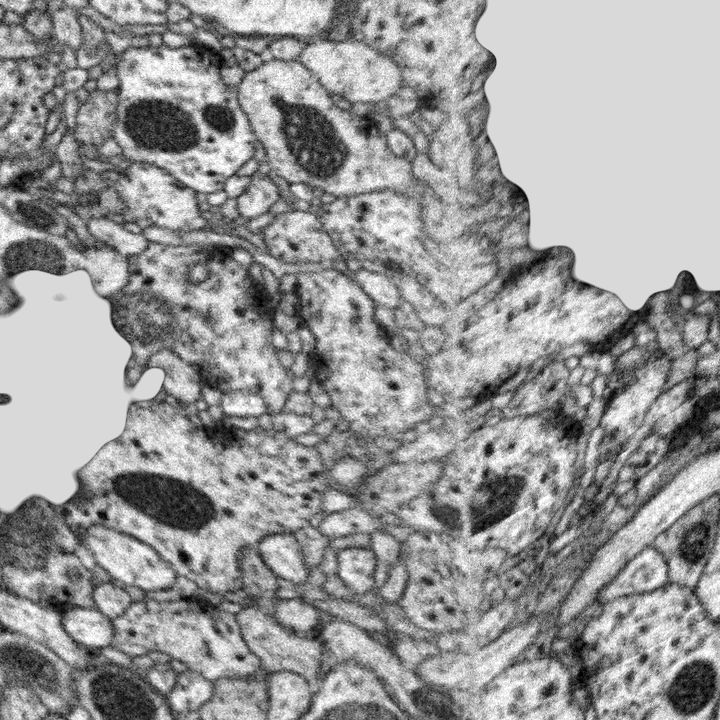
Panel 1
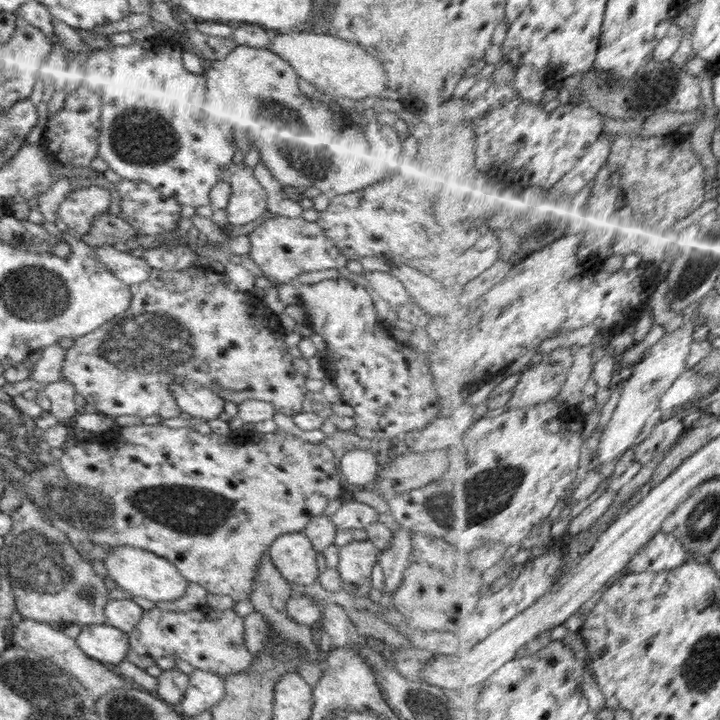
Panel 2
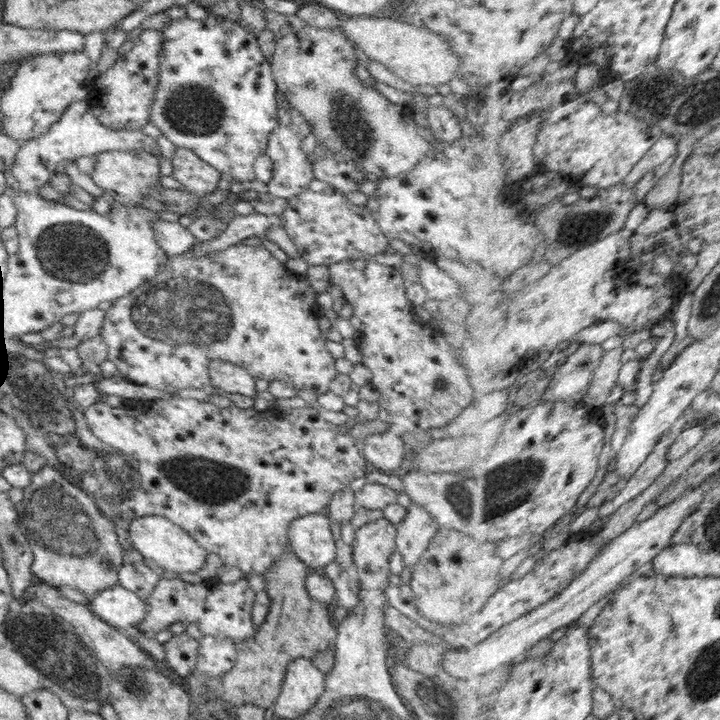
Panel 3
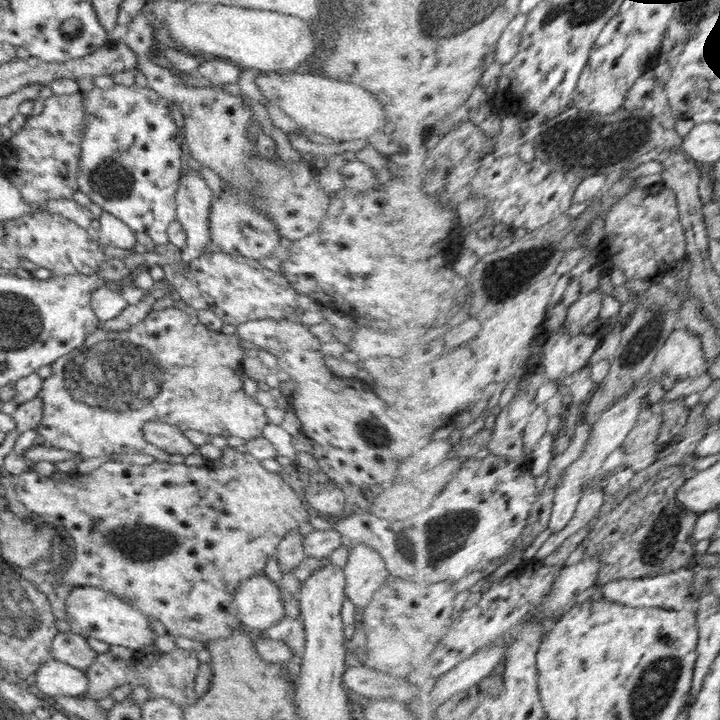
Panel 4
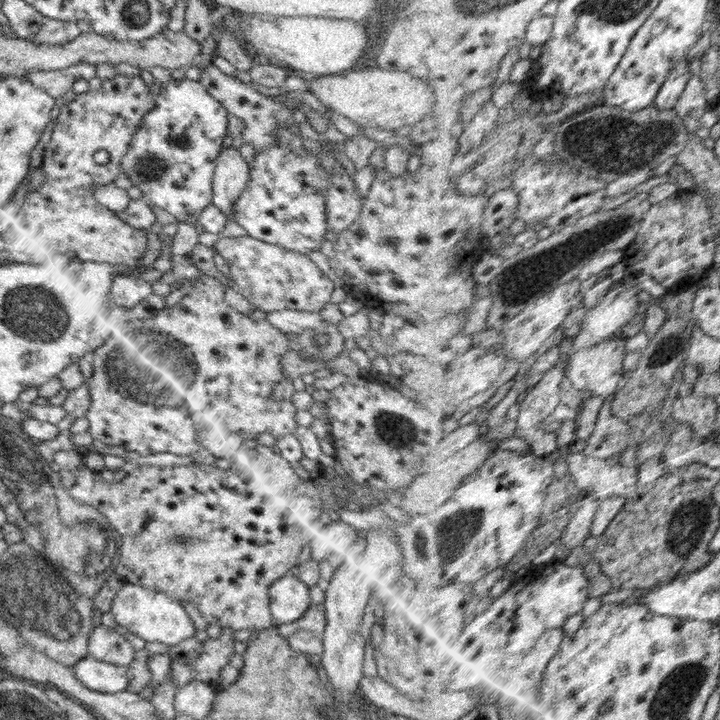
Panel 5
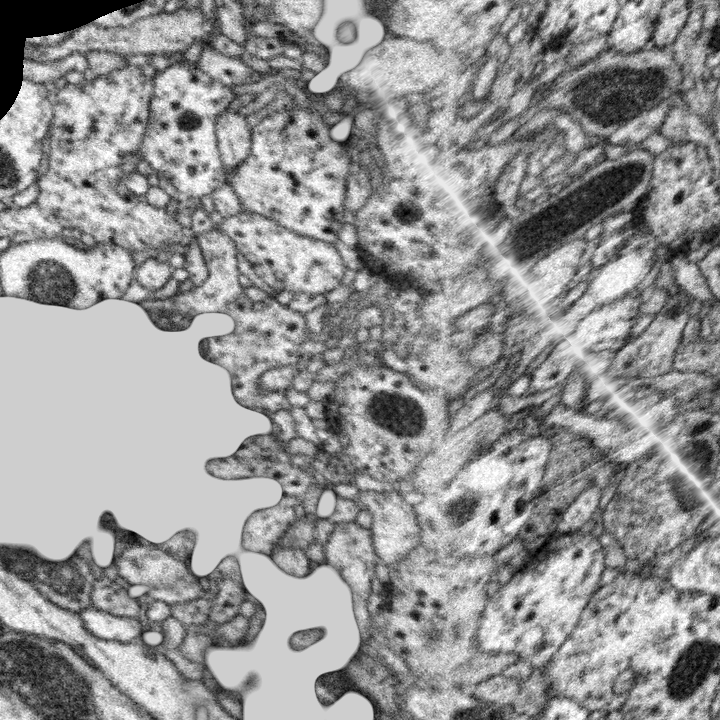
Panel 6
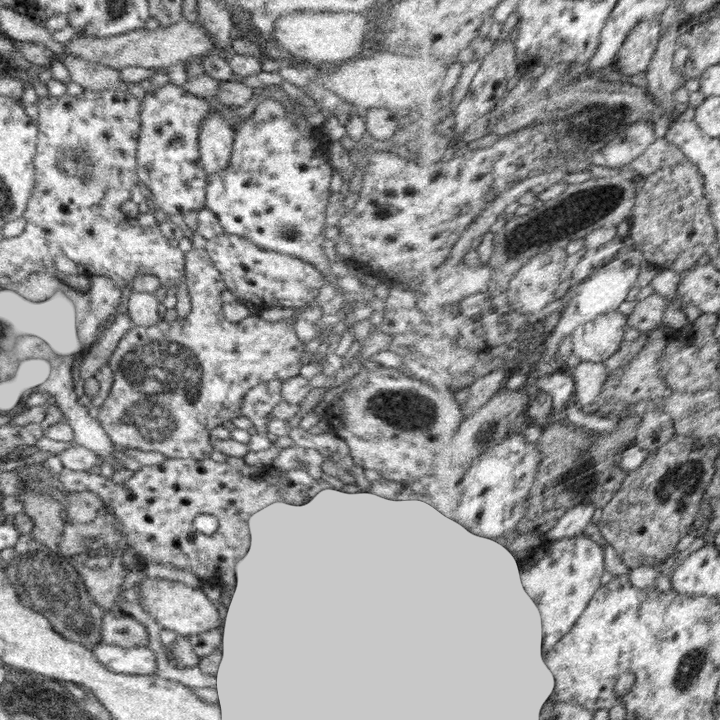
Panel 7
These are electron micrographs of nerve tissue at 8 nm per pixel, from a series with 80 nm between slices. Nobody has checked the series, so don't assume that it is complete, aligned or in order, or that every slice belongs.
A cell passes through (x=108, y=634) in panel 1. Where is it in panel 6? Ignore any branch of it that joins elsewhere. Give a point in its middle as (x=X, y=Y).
(x=117, y=629)

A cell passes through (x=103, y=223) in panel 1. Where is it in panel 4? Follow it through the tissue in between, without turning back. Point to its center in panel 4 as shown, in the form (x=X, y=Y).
(x=107, y=304)

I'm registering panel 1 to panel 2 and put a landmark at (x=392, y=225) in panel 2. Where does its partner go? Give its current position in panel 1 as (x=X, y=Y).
(x=396, y=229)

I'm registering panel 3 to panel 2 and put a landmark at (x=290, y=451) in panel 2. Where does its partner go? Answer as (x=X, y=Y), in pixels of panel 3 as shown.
(x=313, y=430)

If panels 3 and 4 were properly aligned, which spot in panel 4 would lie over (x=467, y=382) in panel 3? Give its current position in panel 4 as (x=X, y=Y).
(x=401, y=436)

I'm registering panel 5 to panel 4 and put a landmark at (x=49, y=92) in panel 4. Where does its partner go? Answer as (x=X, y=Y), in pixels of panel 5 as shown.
(x=105, y=72)

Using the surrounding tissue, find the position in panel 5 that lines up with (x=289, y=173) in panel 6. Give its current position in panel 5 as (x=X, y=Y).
(x=279, y=196)

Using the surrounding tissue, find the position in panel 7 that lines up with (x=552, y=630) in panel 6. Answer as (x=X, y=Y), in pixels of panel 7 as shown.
(x=552, y=627)

